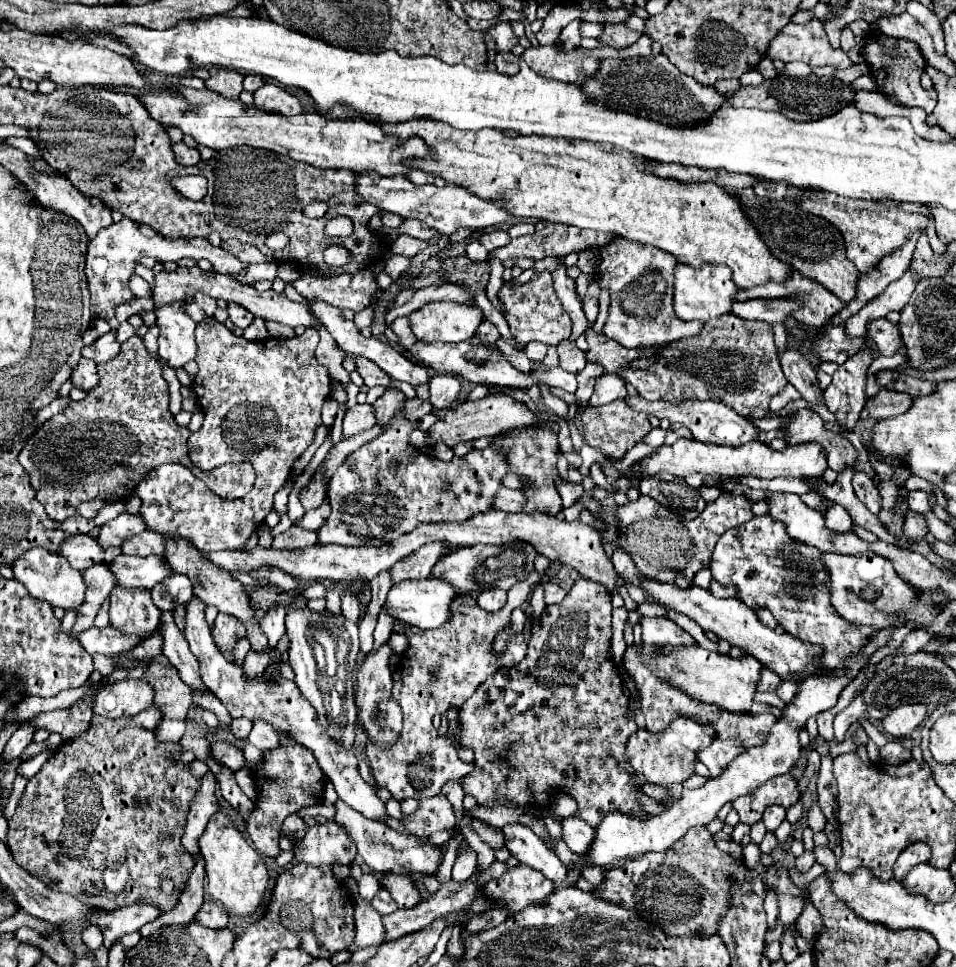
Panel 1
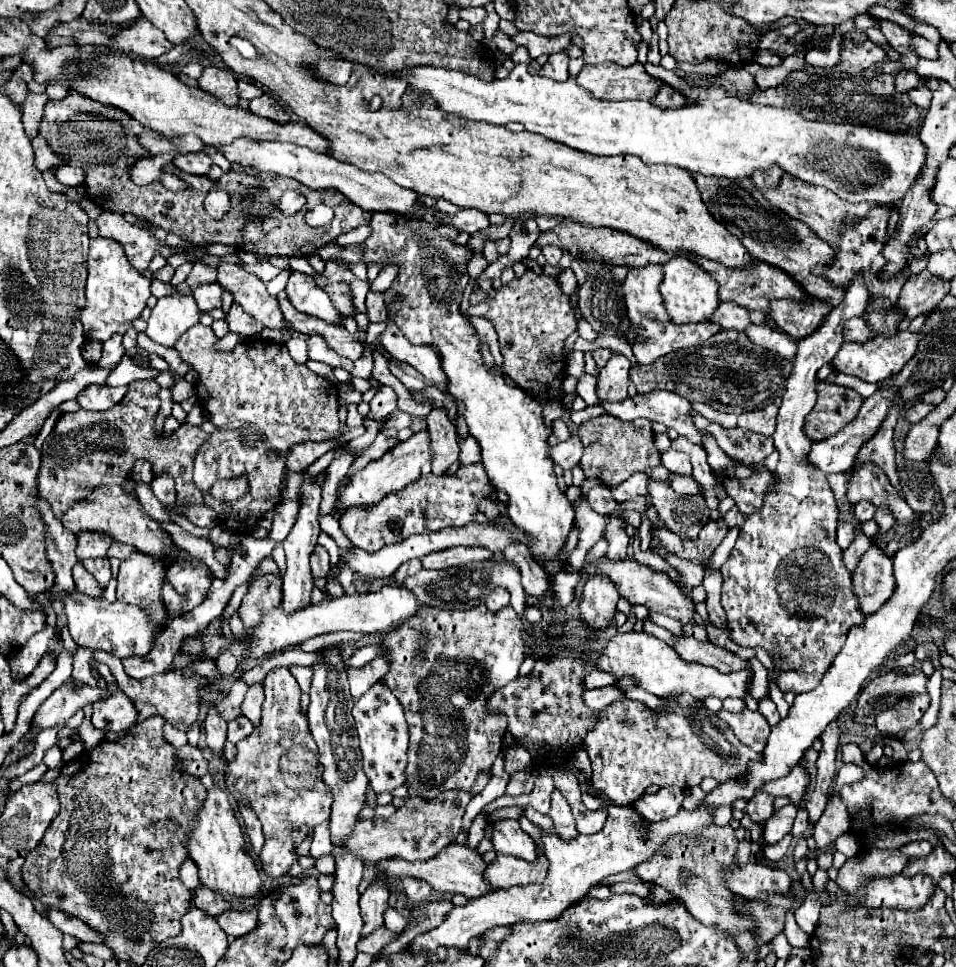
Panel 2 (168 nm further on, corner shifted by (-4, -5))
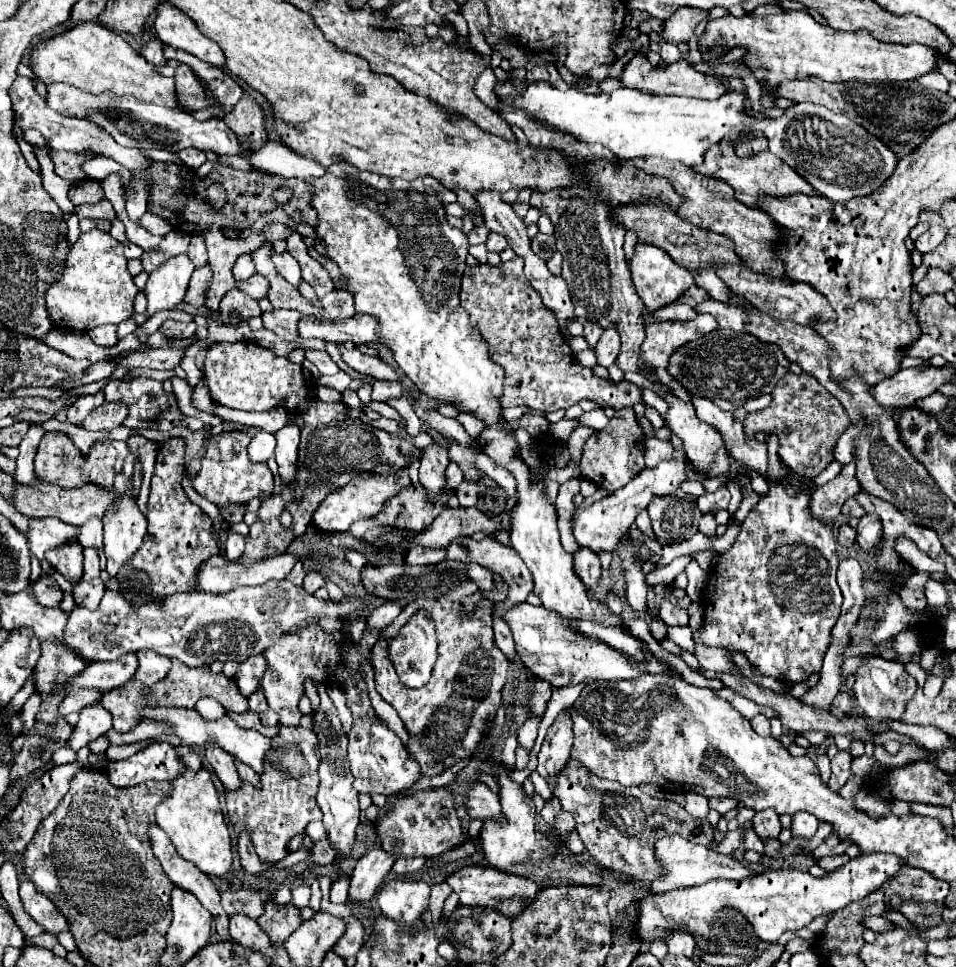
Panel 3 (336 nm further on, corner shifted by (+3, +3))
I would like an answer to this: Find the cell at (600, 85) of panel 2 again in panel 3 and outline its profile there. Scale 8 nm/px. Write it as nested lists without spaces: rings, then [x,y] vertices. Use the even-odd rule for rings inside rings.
[[[636,54],[628,66],[624,66],[622,70],[622,84],[626,88],[648,88],[652,90],[654,94],[668,94],[668,96],[688,96],[688,98],[702,98],[702,100],[716,100],[720,98],[722,94],[728,92],[728,86],[722,84],[718,78],[714,76],[706,76],[706,74],[700,74],[696,72],[688,62],[684,60],[678,60],[674,64],[668,64],[668,66],[652,66],[644,56]]]

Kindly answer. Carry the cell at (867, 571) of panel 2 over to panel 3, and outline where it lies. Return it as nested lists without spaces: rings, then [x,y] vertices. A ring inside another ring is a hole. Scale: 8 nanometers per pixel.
[[[866,514],[864,518],[860,518],[858,522],[858,546],[866,552],[872,552],[882,538],[882,526],[880,520],[874,518],[874,514]]]

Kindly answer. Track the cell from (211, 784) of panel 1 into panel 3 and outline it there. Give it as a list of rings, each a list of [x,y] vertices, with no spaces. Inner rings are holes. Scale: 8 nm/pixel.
[[[158,825],[150,826],[148,838],[152,840],[150,846],[152,846],[156,858],[160,860],[166,876],[176,886],[192,892],[202,902],[202,906],[206,910],[210,910],[220,940],[232,942],[232,936],[228,932],[228,914],[224,914],[224,908],[220,904],[220,894],[218,894],[216,886],[212,884],[212,880],[177,853],[167,834]]]

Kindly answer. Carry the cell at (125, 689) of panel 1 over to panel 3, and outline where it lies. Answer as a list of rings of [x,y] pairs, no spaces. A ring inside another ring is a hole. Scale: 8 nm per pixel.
[[[100,702],[92,704],[92,706],[86,706],[80,712],[78,724],[74,726],[68,748],[78,752],[82,746],[94,742],[98,736],[106,734],[110,728],[112,728],[112,716],[100,706]]]

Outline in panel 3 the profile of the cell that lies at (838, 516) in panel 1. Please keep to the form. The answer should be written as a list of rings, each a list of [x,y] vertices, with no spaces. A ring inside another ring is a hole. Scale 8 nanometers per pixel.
[[[844,524],[844,526],[838,528],[838,542],[842,546],[852,546],[854,540],[856,540],[856,530],[854,528],[850,528],[848,524]]]

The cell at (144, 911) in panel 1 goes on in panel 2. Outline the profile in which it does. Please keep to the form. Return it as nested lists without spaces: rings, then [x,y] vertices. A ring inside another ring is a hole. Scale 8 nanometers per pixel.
[[[47,908],[49,920],[53,922],[53,926],[57,930],[61,930],[63,934],[71,934],[75,938],[79,938],[81,942],[103,942],[105,936],[101,932],[97,932],[95,928],[91,928],[89,924],[85,924],[83,920],[63,912],[63,910],[55,910],[55,908]]]

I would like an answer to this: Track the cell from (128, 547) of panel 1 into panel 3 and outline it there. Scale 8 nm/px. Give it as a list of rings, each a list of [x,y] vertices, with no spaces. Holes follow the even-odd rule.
[[[90,518],[86,524],[80,526],[80,532],[78,532],[78,542],[82,546],[92,546],[92,548],[98,548],[102,550],[102,520],[100,518]]]

